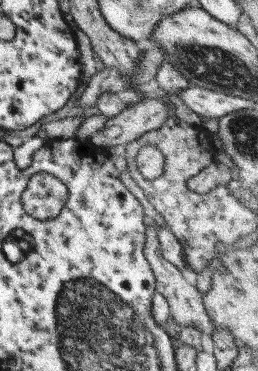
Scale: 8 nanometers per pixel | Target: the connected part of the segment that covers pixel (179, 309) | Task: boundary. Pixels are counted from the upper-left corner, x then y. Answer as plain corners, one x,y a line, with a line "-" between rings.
154,219
146,220
146,243
143,251
156,279
156,291
167,300
171,318
180,326
188,326
191,324
195,325
197,329
200,329
201,333
213,333
215,328
211,324
207,311
205,311
205,305
203,305
204,294
199,292
195,285
192,285
185,279
181,274
181,270
163,258
161,254
161,243
159,243
159,239
157,239
155,227

